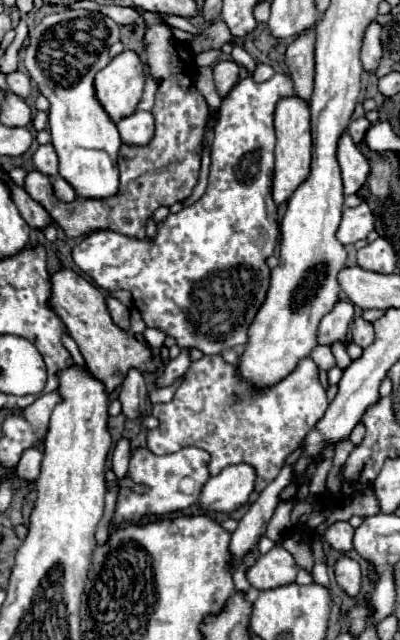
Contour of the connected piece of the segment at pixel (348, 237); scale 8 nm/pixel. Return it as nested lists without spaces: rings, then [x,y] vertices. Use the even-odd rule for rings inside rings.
[[[361,202],[355,208],[343,208],[343,218],[337,230],[337,240],[341,244],[355,244],[357,240],[367,238],[367,234],[373,230],[375,216],[369,210],[365,202]]]

